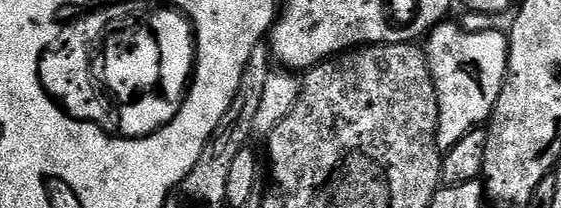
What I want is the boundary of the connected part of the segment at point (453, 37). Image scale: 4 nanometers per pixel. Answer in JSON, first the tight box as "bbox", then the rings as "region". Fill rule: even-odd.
{"bbox":[425,20,507,152],"region":[[[444,20],[426,35],[425,53],[439,105],[437,144],[440,151],[445,152],[453,148],[453,144],[457,144],[461,136],[465,136],[470,130],[482,127],[490,119],[497,104],[497,96],[501,96],[501,88],[507,81],[507,34],[493,30],[469,32],[454,21],[451,23],[451,20]]]}

